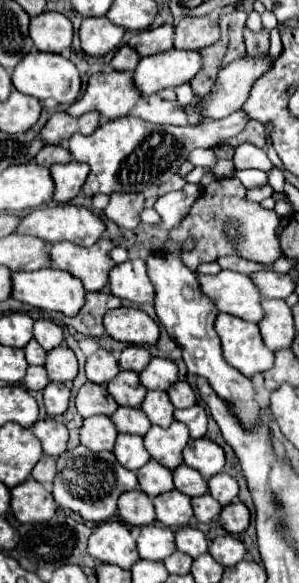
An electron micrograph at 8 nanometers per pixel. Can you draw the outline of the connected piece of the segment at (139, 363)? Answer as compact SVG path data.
M127 345L123 351L121 351L121 357L119 357L119 367L121 369L131 369L131 371L137 371L141 373L147 363L151 361L151 355L145 347L139 347L139 345Z

